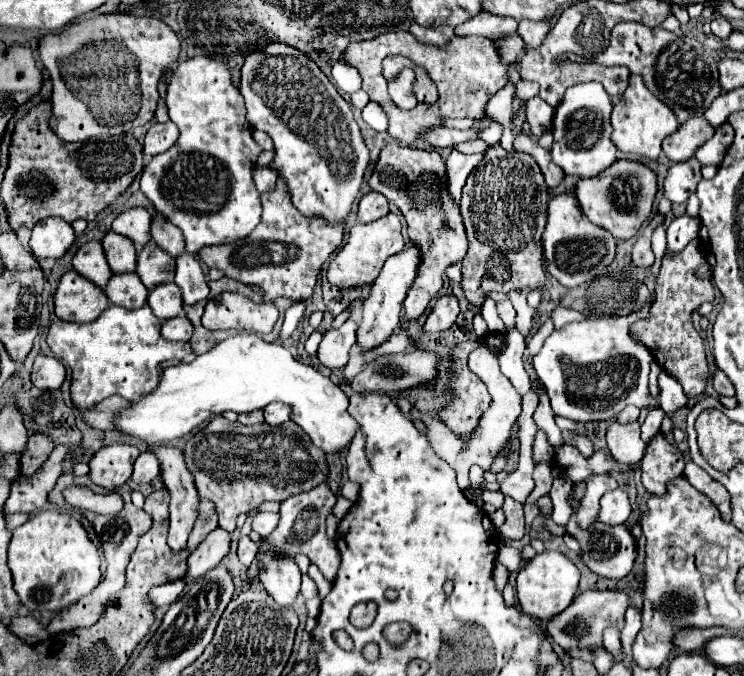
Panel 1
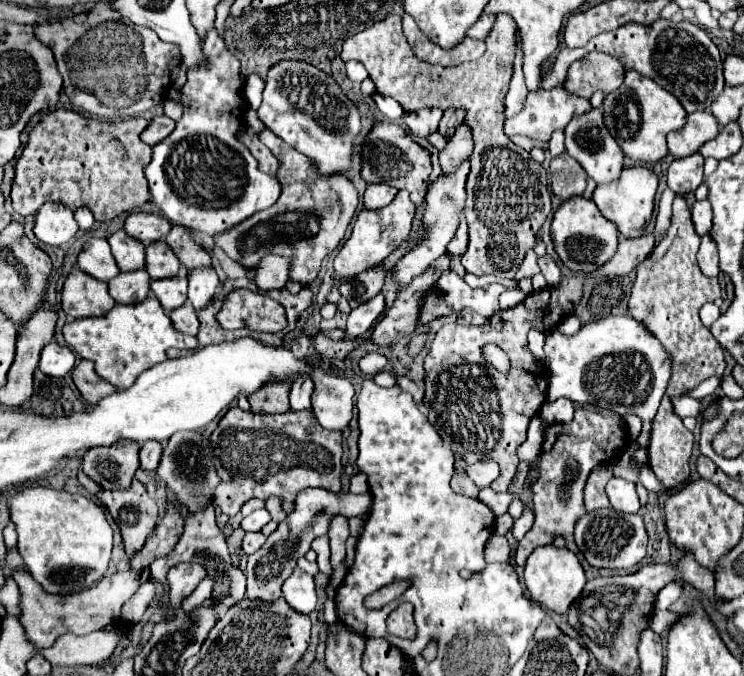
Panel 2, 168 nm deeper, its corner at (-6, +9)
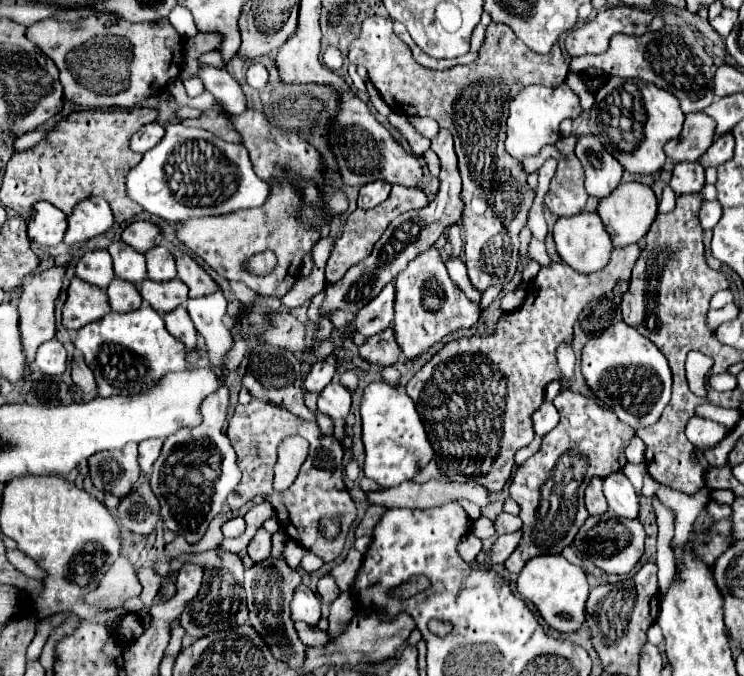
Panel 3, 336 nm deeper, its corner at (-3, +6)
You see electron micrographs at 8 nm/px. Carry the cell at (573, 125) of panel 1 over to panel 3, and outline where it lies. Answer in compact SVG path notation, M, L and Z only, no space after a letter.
M592 134L580 136L576 144L576 156L584 166L586 192L596 198L612 194L622 180L624 168L620 162L616 162L616 158L612 158L612 154L604 150L604 146L600 146L600 140L592 138Z

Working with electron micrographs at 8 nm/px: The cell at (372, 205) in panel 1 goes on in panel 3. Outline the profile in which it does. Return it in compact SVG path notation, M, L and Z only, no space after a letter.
M374 180L366 186L360 188L360 196L358 196L358 206L360 208L374 208L380 202L384 202L390 194L390 184L386 180Z

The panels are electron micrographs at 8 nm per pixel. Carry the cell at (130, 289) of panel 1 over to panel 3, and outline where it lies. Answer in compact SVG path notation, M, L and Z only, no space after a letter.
M114 278L108 286L108 298L110 298L110 306L114 312L132 312L136 308L140 308L142 304L142 298L140 298L140 292L136 286L120 280L120 278Z

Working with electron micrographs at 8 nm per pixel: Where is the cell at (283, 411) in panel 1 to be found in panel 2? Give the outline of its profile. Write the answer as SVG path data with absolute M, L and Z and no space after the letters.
M303 375L303 379L297 379L291 387L291 393L289 393L289 405L291 405L291 411L303 411L303 409L309 409L311 407L311 391L313 391L313 383L311 379L307 379Z

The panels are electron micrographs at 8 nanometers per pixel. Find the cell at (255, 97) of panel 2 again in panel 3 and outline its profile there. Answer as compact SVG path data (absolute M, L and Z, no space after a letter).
M260 62L252 64L252 66L248 68L248 84L250 84L252 88L260 90L260 88L266 86L266 82L268 82L268 70L266 70L266 66L260 64Z

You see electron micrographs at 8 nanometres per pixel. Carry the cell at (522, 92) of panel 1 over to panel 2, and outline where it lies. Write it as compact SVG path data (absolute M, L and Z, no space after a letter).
M657 19L651 25L639 25L639 23L625 23L619 29L611 33L601 33L595 39L589 41L589 45L579 49L565 47L559 51L559 55L551 61L547 69L541 69L541 87L553 89L563 83L567 69L573 61L583 59L591 51L601 51L607 55L617 57L625 69L635 69L641 75L655 79L663 89L671 91L683 105L687 113L709 109L713 99L723 91L725 79L723 79L723 61L719 55L717 45L707 37L707 33L697 27L691 21L669 21L669 19Z

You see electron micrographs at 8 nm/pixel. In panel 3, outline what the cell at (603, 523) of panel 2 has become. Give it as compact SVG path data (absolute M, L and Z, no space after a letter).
M594 516L586 520L586 524L580 528L580 534L576 534L574 542L576 550L588 558L594 566L602 568L608 574L628 574L640 556L644 554L644 528L638 520L622 520L622 522L604 522Z

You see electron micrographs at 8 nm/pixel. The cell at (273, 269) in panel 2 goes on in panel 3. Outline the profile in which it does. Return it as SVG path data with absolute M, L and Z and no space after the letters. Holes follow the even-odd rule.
M268 180L268 186L270 186L270 194L264 206L250 210L236 210L232 214L222 214L212 218L190 218L186 222L180 222L176 236L182 244L190 248L192 254L200 256L222 278L240 280L262 296L282 298L296 282L302 266L302 258L320 240L320 232L314 226L300 222L302 196L296 192L292 184ZM268 248L274 250L278 256L278 266L270 276L250 276L246 270L242 270L242 262L246 262L252 254L264 252Z

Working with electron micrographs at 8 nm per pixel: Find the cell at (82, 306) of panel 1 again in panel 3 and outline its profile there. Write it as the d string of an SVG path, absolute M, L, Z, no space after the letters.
M72 278L68 298L62 306L62 324L68 330L78 330L90 322L100 320L110 312L108 296L104 290L86 284L80 278Z

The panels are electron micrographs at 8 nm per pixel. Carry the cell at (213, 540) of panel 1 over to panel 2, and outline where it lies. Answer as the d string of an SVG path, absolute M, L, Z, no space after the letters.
M179 563L173 565L167 573L169 583L169 599L171 607L165 611L165 617L171 617L173 609L181 605L181 601L191 595L197 587L197 583L207 575L207 571L201 567L201 563Z

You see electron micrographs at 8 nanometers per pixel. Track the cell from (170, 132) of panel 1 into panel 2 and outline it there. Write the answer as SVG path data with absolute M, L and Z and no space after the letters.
M161 115L161 117L153 117L151 123L147 125L147 129L141 133L141 139L149 145L155 147L159 141L163 141L165 137L171 135L171 131L175 129L175 121Z

